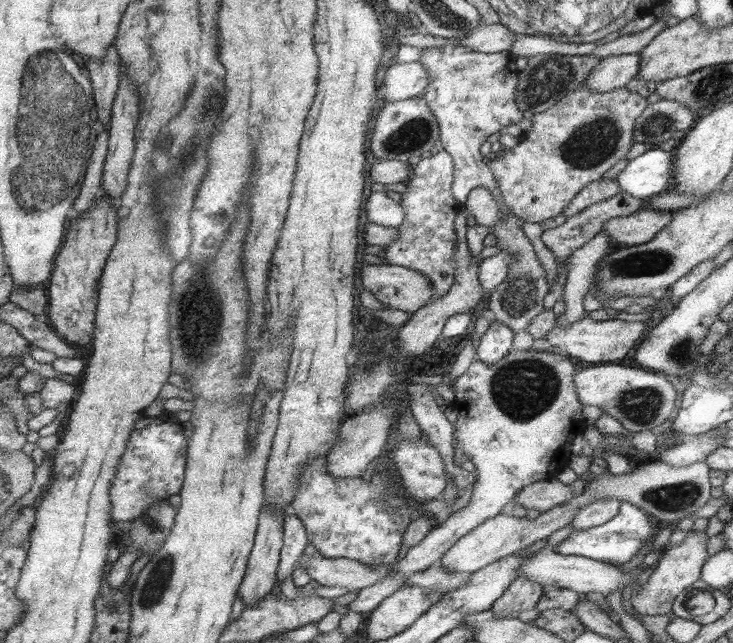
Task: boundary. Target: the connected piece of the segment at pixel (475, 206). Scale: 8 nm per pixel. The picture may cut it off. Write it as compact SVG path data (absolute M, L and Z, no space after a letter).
M479 186L471 190L463 205L478 224L492 228L500 221L505 221L503 212L498 208L498 203L487 188Z

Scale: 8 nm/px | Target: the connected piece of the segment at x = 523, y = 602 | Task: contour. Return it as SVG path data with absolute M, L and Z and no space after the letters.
M523 576L517 577L506 589L499 600L493 605L493 611L497 614L511 614L532 610L541 600L544 594L544 586L538 582L532 582Z

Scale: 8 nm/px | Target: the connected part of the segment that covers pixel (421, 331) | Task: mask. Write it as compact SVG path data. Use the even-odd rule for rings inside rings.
M461 210L456 214L454 218L454 230L458 234L458 242L454 245L456 248L455 257L455 270L457 270L457 280L453 282L450 290L436 300L432 300L430 304L420 307L413 316L404 323L402 326L397 327L396 350L398 354L404 354L404 356L418 356L424 354L428 348L430 348L436 339L441 336L443 326L449 319L449 316L453 314L472 313L475 309L480 309L482 304L487 299L486 292L483 292L483 288L480 286L478 280L478 261L470 261L472 255L468 249L468 242L466 238L466 232L468 226L466 223L467 212Z

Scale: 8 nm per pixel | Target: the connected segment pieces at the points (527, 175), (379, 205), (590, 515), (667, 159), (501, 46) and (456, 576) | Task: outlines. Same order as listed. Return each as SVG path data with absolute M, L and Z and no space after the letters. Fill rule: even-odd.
M585 83L570 90L564 98L552 103L548 110L533 114L531 129L513 148L507 148L502 156L487 160L498 182L504 202L523 221L541 223L558 216L564 207L592 182L600 181L616 162L626 158L633 142L633 126L648 106L646 97L625 87L610 92L594 92Z
M383 192L371 193L366 210L368 222L390 228L398 228L405 215L402 205Z
M598 497L588 501L578 514L572 518L570 526L574 531L582 531L588 528L601 526L612 520L619 514L621 502L617 498Z
M651 148L629 161L616 181L621 192L634 198L649 199L674 184L674 164L674 151Z
M481 24L476 30L472 30L470 36L458 39L458 46L488 54L504 52L509 51L512 44L516 44L516 36L502 24Z
M431 566L421 573L411 574L405 578L405 584L419 584L427 590L437 588L442 594L452 592L467 583L469 575L443 569L442 566Z

